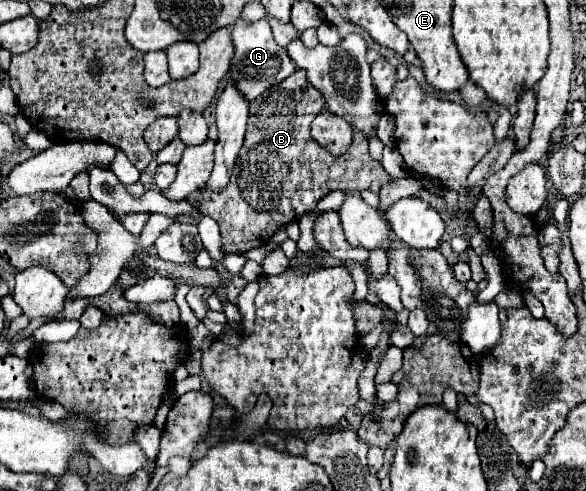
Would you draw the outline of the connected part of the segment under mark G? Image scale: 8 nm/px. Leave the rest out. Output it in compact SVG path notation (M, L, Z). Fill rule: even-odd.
M237 19L231 35L233 35L235 55L233 55L233 61L231 61L229 77L237 83L239 91L249 101L259 97L265 89L281 83L283 79L287 79L295 71L295 63L287 55L287 51L275 43L271 27L267 25L265 19L261 19L257 23L251 23L251 25L245 25L241 19Z

